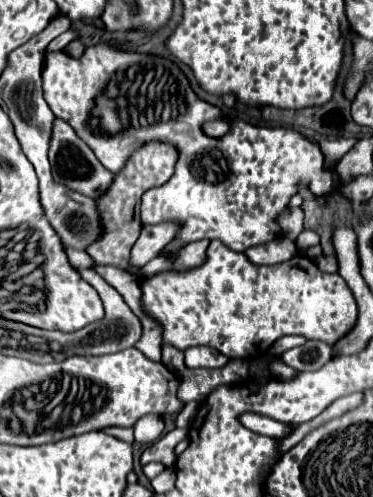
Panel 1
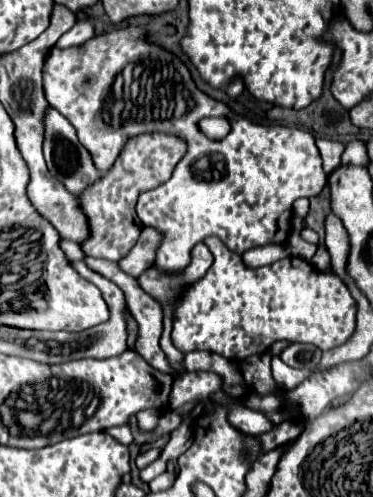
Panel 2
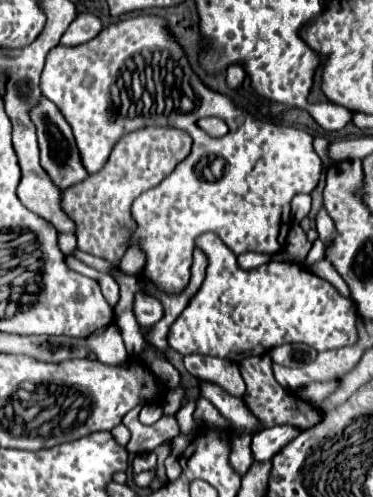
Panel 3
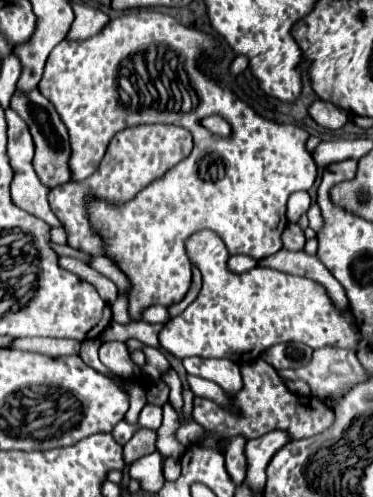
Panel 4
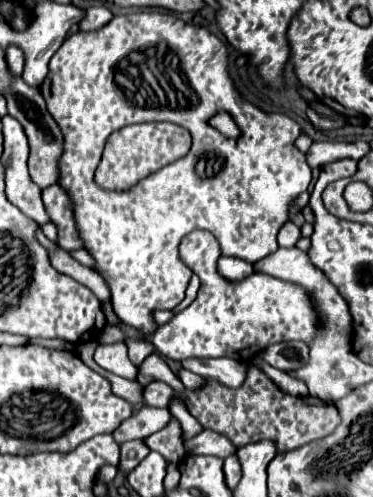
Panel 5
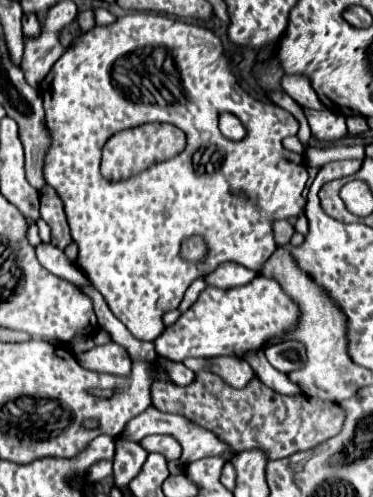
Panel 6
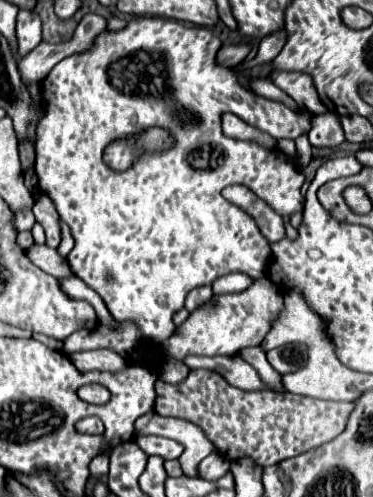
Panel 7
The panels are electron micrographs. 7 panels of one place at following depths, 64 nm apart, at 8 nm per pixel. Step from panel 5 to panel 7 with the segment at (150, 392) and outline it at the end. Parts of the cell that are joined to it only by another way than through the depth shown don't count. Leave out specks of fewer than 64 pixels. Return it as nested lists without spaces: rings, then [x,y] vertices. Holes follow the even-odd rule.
[[[192,370],[188,380],[184,380],[184,384],[168,384],[164,380],[156,380],[154,412],[160,416],[174,416],[174,418],[184,418],[188,422],[194,422],[206,432],[206,436],[210,436],[218,452],[228,460],[250,456],[262,466],[272,466],[272,464],[278,464],[280,460],[298,456],[302,452],[318,448],[320,444],[326,444],[328,440],[336,438],[348,422],[352,404],[318,400],[318,398],[300,396],[300,394],[278,394],[272,390],[240,390],[228,384],[218,372]]]

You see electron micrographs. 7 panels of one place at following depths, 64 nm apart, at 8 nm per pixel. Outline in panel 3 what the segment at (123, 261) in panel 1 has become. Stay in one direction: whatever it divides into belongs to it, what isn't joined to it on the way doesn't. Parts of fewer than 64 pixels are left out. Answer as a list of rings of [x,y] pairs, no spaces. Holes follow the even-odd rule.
[[[142,128],[136,132],[126,134],[116,148],[112,150],[112,156],[108,160],[108,164],[98,172],[92,174],[88,180],[82,180],[80,184],[64,190],[64,210],[68,212],[68,216],[72,216],[72,220],[76,220],[78,226],[78,250],[88,252],[92,256],[98,258],[106,258],[112,264],[118,264],[122,260],[122,256],[128,250],[128,242],[132,240],[134,228],[136,228],[136,220],[132,218],[132,202],[146,190],[158,186],[174,168],[178,162],[182,162],[192,148],[192,138],[176,128]]]

